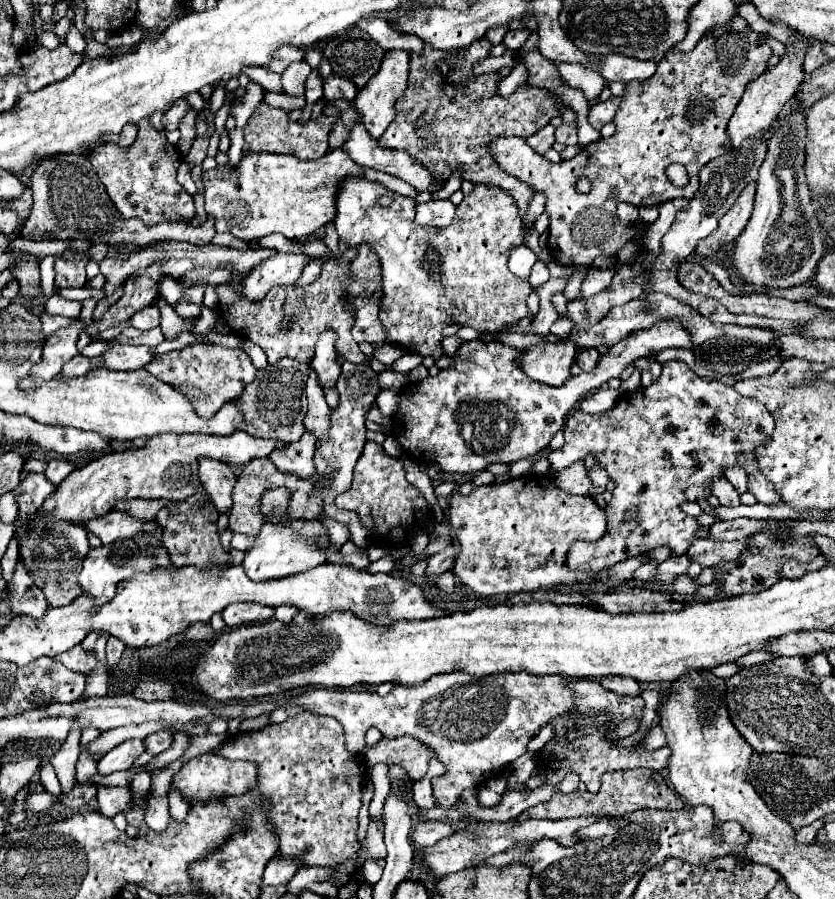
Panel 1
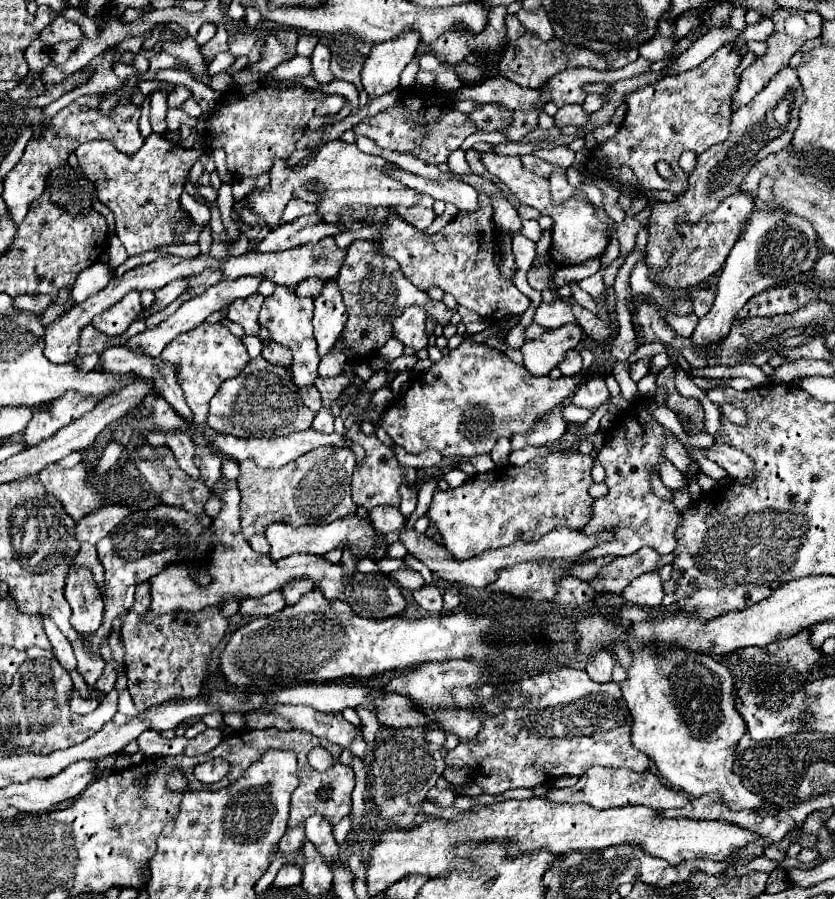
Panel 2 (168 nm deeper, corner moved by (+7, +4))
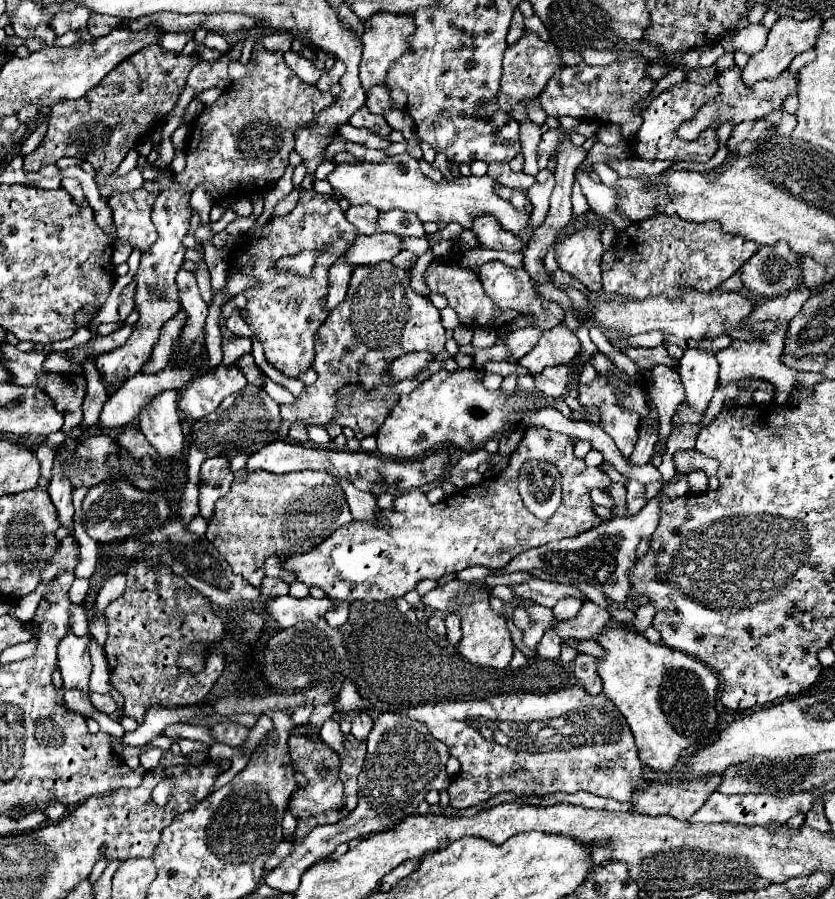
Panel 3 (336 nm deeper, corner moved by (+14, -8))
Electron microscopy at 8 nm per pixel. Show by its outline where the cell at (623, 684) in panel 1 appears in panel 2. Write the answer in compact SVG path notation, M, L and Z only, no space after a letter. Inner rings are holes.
M600 651L592 661L588 661L586 673L596 683L610 683L612 681L612 673L614 673L614 659L612 659L612 655L606 653L606 651Z

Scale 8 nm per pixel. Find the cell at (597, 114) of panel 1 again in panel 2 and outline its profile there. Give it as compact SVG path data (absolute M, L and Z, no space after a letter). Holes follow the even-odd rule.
M564 105L554 115L554 121L556 121L556 127L564 127L564 125L584 127L590 121L590 113L586 113L582 105Z

